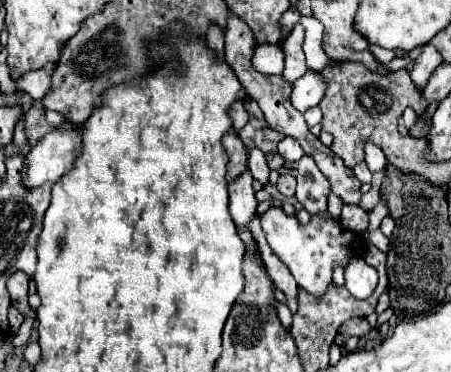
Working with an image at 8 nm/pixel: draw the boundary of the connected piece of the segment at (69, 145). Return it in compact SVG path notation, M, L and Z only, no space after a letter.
M75 129L47 133L31 151L23 163L23 185L27 189L41 187L43 183L55 183L67 173L75 159L75 147L79 147L79 135Z

